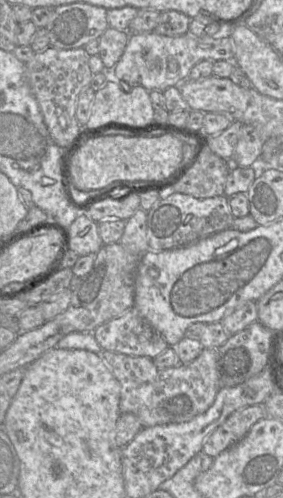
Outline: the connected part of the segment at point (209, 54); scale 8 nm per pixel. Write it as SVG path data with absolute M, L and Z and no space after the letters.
M154 32L130 34L123 55L109 72L110 78L118 81L140 85L148 91L164 92L169 87L180 86L189 76L191 69L203 60L234 62L234 46L231 37L224 34L212 37L196 37L189 33L179 37L162 36Z

